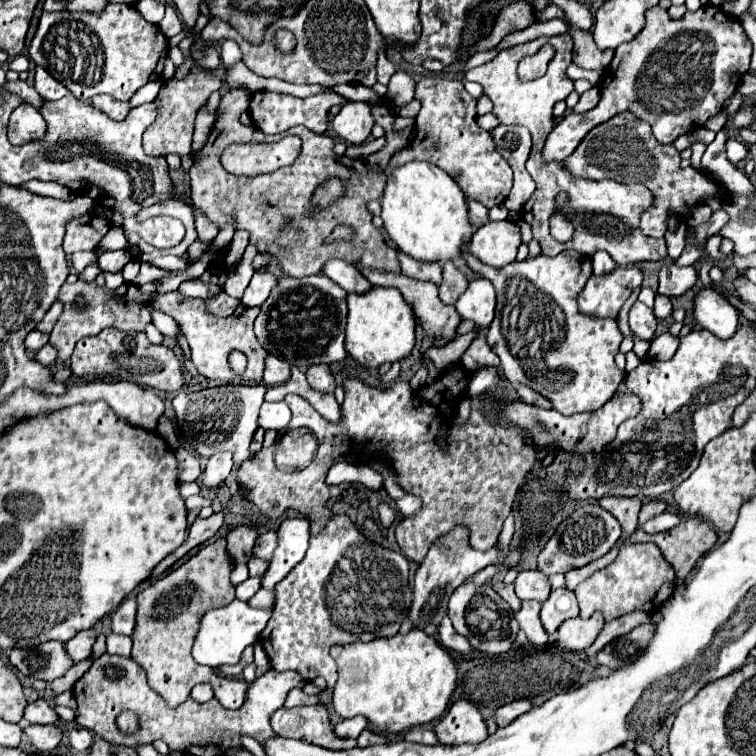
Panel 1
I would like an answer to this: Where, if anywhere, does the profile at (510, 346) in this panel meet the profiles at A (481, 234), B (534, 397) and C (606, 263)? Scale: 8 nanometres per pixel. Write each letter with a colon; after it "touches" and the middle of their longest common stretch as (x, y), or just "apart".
A: touches (487, 264)
B: touches (536, 391)
C: touches (591, 265)

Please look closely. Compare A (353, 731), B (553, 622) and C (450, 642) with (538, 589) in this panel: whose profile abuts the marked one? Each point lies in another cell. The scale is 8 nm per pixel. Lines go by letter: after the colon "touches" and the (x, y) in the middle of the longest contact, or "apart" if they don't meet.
A: apart
B: touches (548, 596)
C: apart

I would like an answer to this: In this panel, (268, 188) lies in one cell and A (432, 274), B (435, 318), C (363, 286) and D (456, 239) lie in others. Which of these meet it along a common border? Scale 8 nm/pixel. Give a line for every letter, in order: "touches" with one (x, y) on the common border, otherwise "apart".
A: touches (400, 263)
B: touches (380, 271)
C: touches (337, 258)
D: touches (384, 187)

